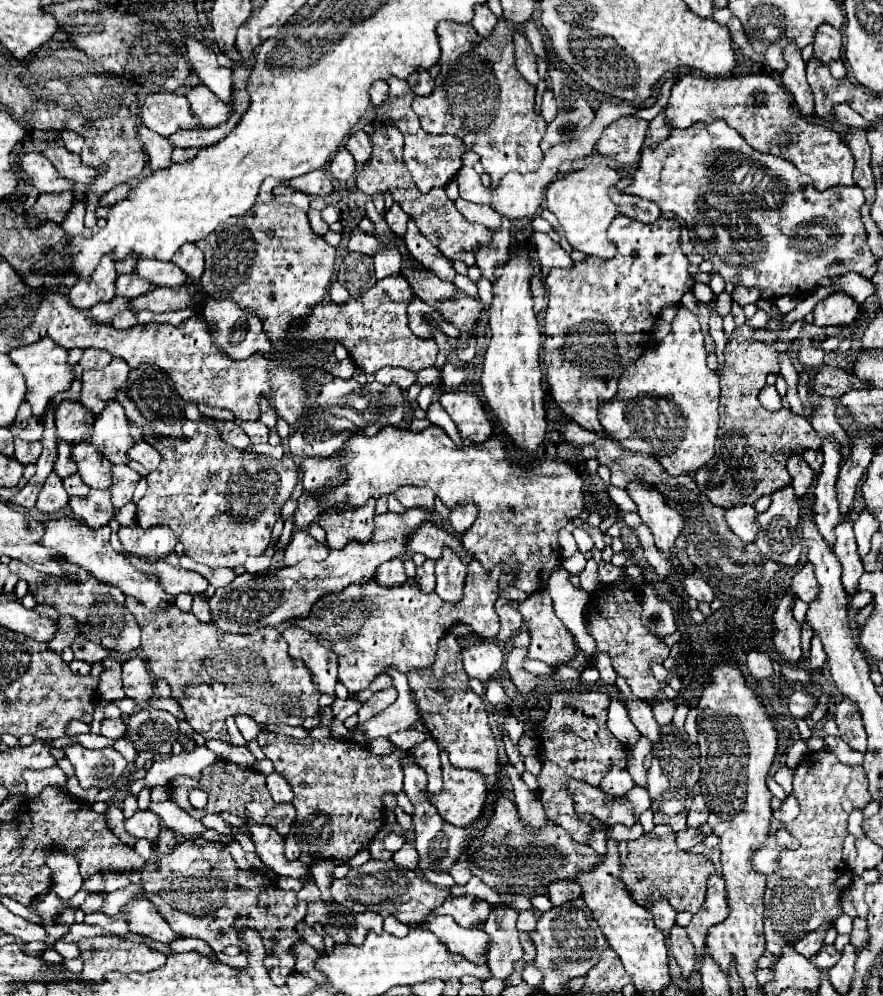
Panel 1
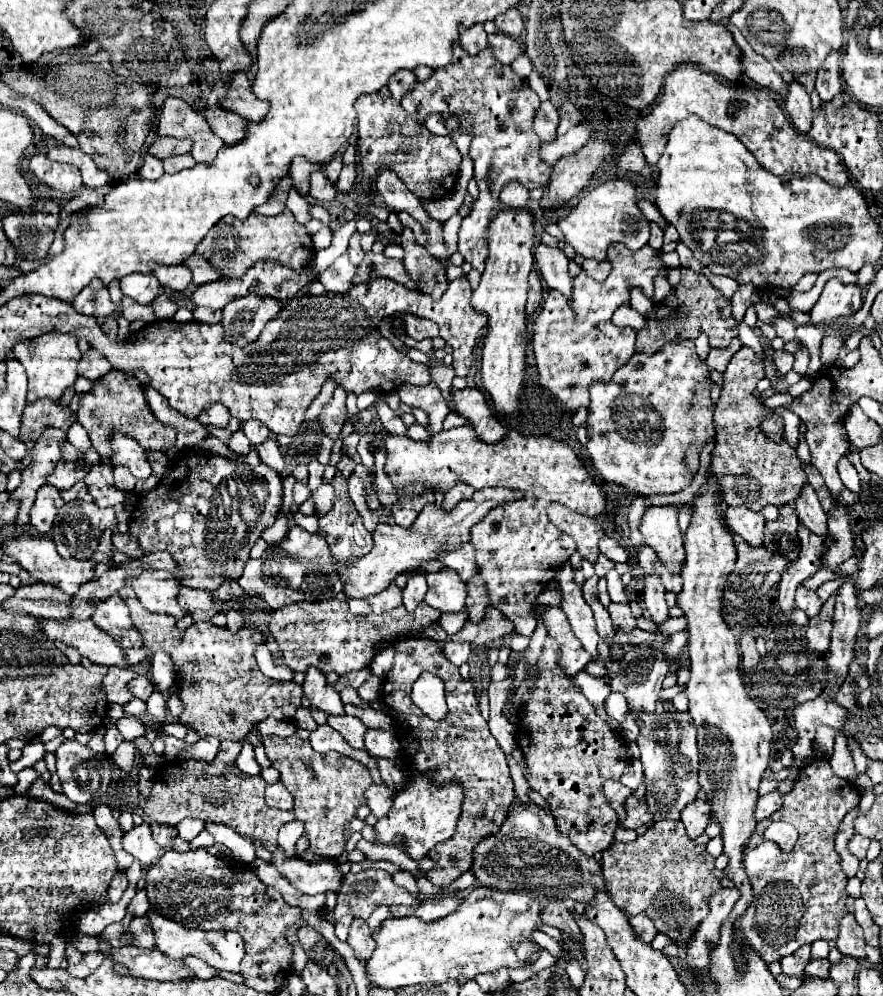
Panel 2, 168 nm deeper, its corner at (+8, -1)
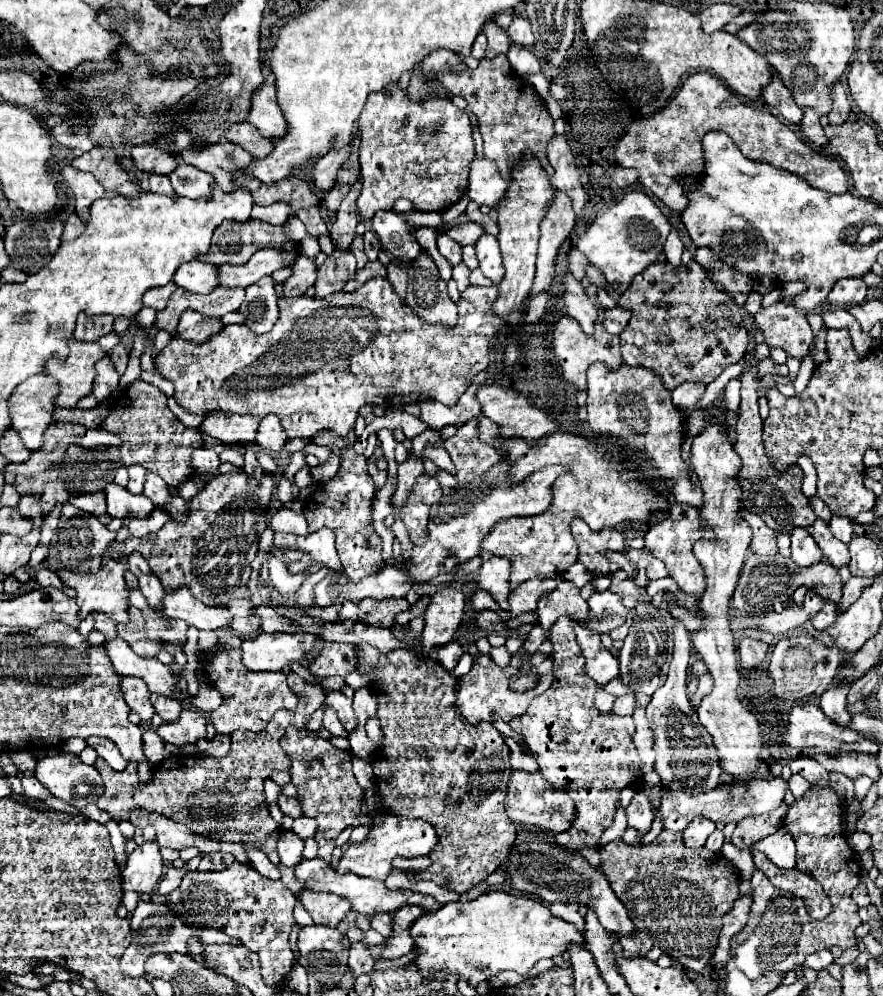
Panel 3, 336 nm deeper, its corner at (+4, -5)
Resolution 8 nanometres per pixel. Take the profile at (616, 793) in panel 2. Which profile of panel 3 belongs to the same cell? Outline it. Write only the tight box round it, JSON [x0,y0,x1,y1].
[625,792,653,832]

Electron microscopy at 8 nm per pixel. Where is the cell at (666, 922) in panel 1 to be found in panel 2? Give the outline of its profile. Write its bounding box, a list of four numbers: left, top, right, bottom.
[629,914,657,944]

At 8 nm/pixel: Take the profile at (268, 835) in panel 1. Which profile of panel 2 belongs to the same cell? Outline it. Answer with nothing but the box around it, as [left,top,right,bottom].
[273,848,345,894]

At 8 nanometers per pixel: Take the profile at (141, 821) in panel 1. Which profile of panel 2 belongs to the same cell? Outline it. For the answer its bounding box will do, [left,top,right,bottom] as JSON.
[123,824,161,870]

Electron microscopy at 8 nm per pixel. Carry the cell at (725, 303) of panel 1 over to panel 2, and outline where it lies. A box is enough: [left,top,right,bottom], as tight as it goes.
[637,268,737,354]

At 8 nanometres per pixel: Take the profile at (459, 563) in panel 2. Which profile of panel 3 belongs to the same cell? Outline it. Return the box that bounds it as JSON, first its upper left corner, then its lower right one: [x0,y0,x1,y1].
[473,552,509,610]

